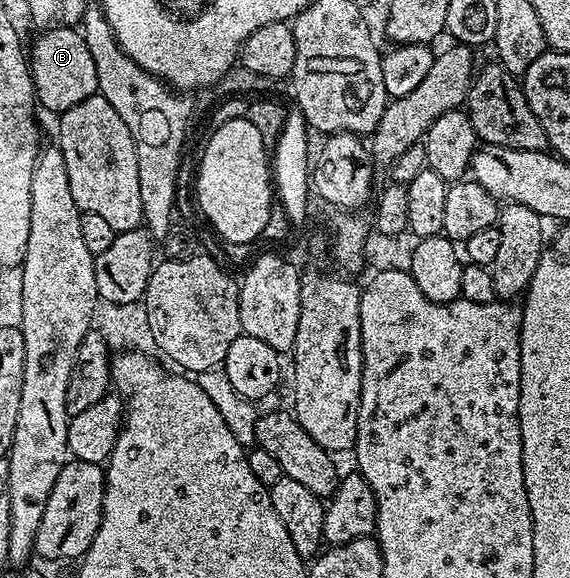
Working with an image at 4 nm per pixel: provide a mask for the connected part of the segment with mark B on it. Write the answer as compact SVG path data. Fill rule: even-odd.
M49 26L40 33L41 36L33 44L33 52L28 53L29 72L33 76L35 100L42 109L54 114L71 110L71 106L79 106L88 96L98 95L95 62L91 58L91 50L87 50L87 42L81 37L80 31L73 26Z

